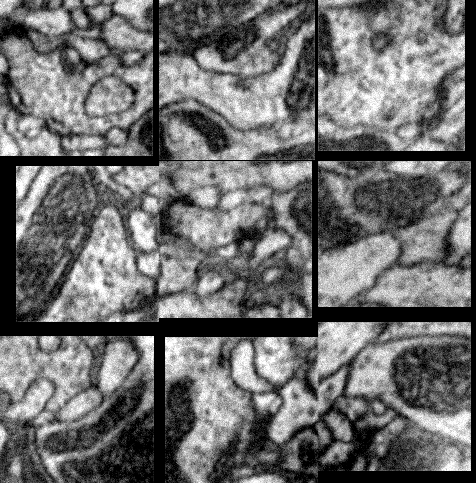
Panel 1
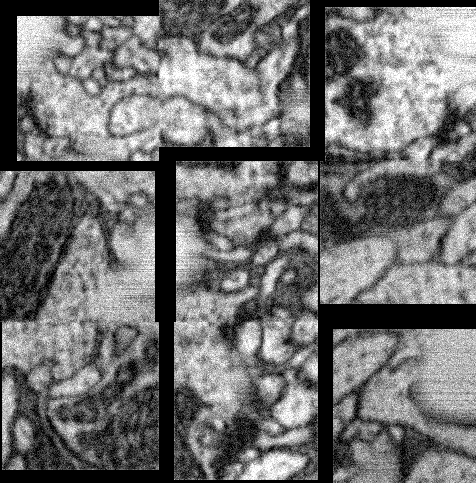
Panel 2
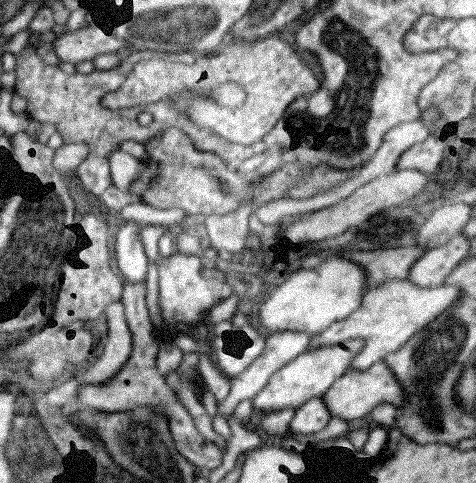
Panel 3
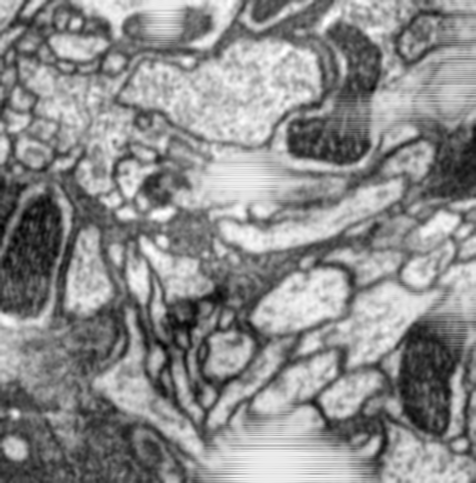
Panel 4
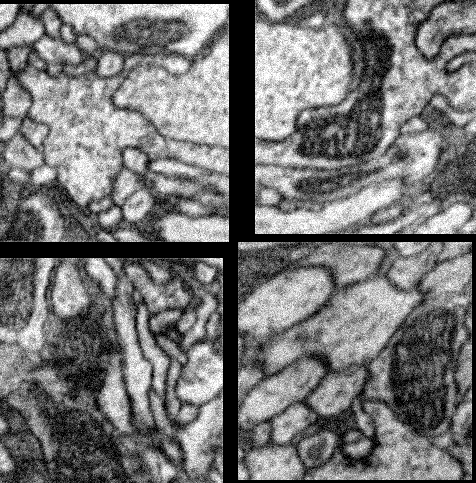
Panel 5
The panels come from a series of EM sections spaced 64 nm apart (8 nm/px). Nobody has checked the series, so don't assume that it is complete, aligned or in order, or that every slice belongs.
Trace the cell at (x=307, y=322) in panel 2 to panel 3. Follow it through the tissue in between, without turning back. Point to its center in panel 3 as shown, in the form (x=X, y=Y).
(x=281, y=347)

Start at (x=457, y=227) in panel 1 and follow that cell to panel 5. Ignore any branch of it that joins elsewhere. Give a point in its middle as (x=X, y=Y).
(x=405, y=273)

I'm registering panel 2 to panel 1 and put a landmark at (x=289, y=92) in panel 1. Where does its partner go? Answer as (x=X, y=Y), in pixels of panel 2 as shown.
(x=283, y=80)

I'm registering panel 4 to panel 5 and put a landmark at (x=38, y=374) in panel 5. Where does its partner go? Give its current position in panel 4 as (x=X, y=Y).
(x=54, y=358)

